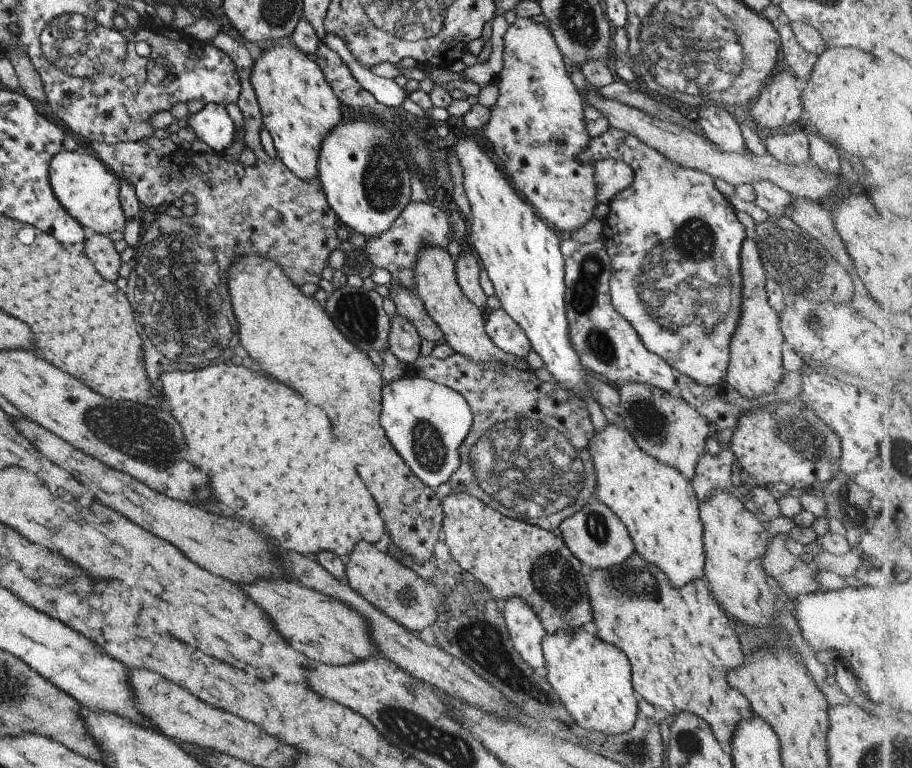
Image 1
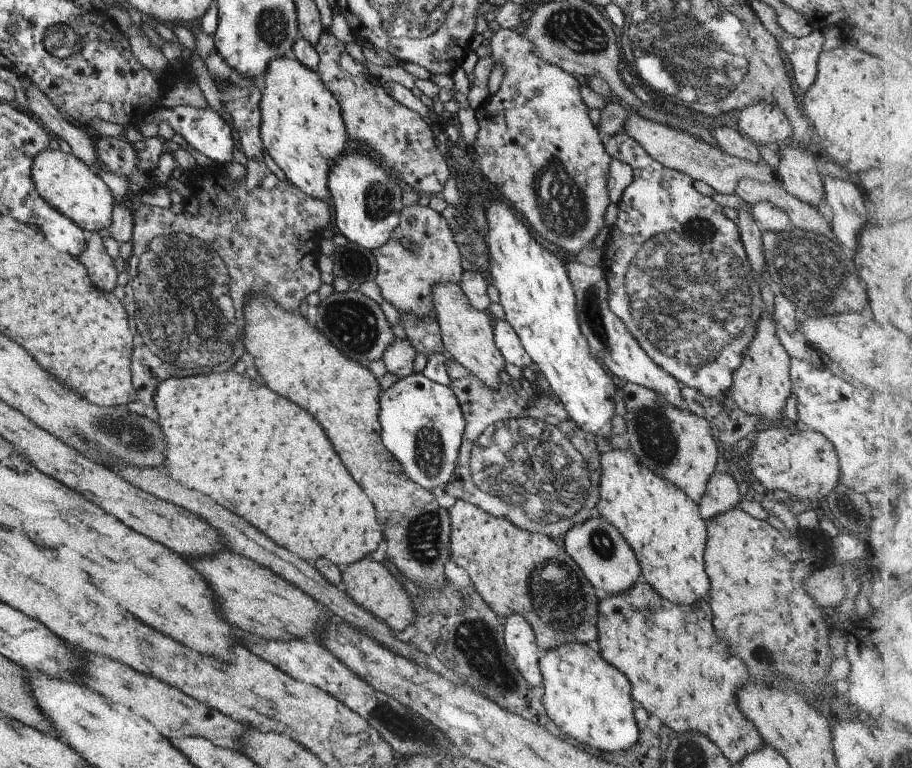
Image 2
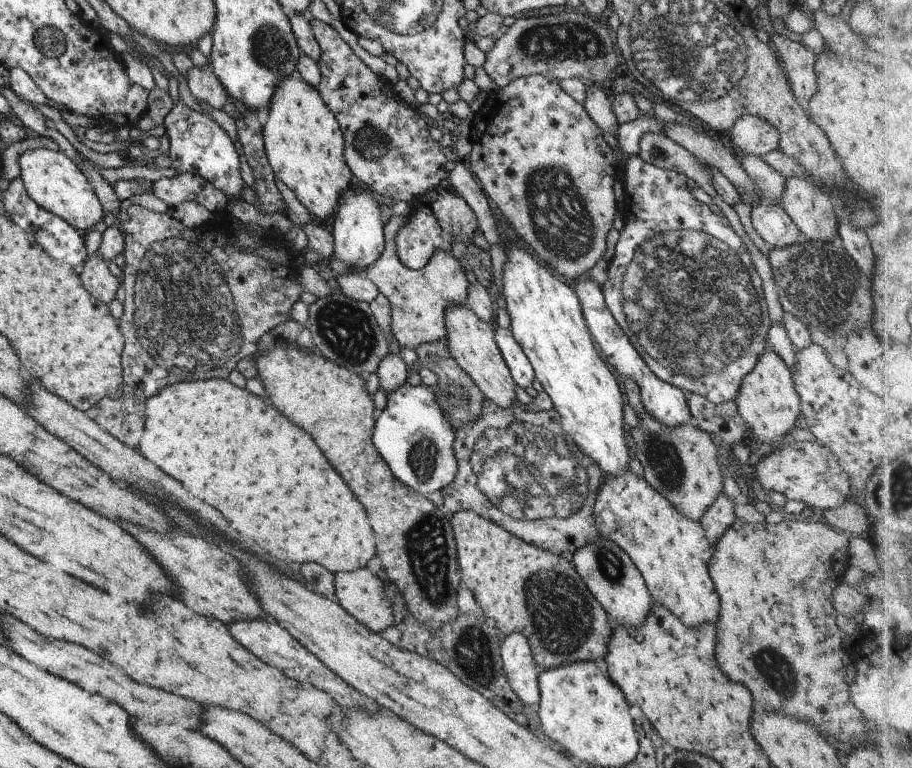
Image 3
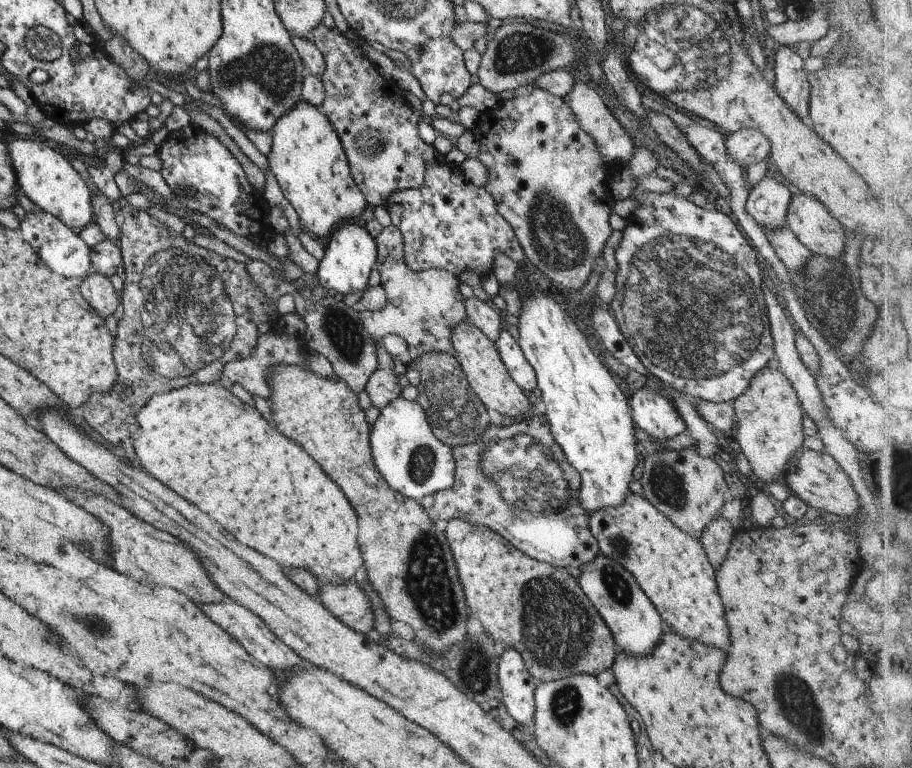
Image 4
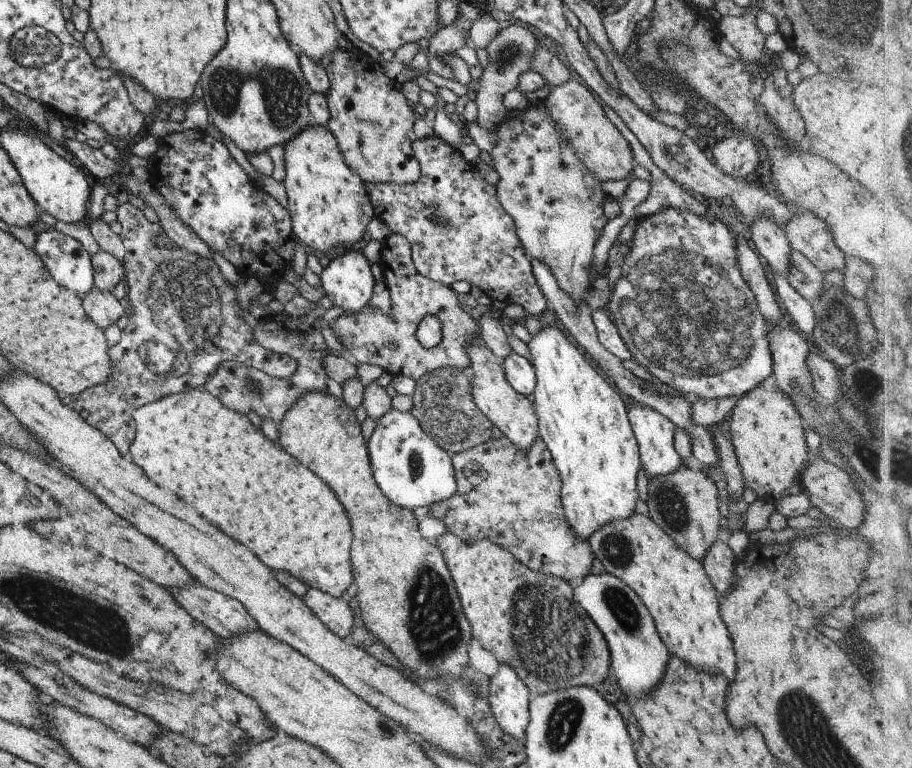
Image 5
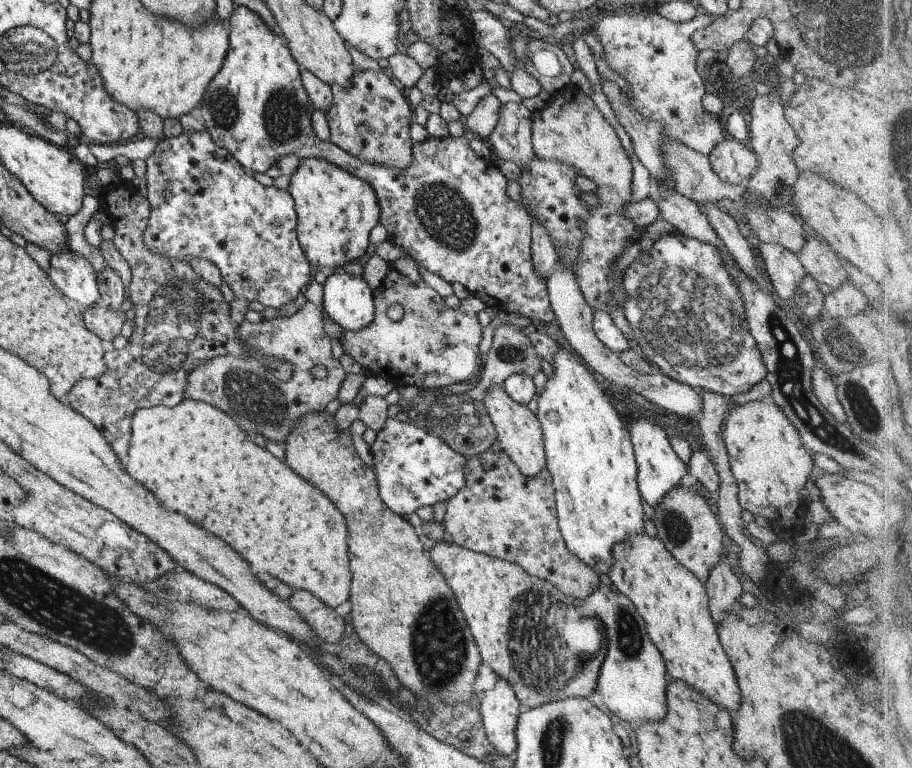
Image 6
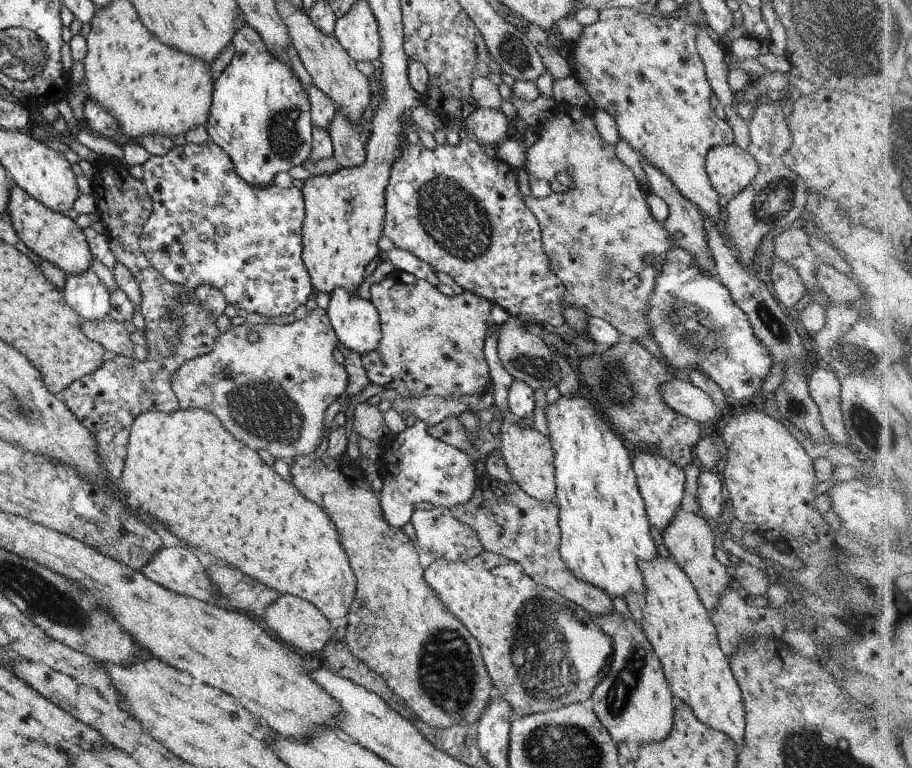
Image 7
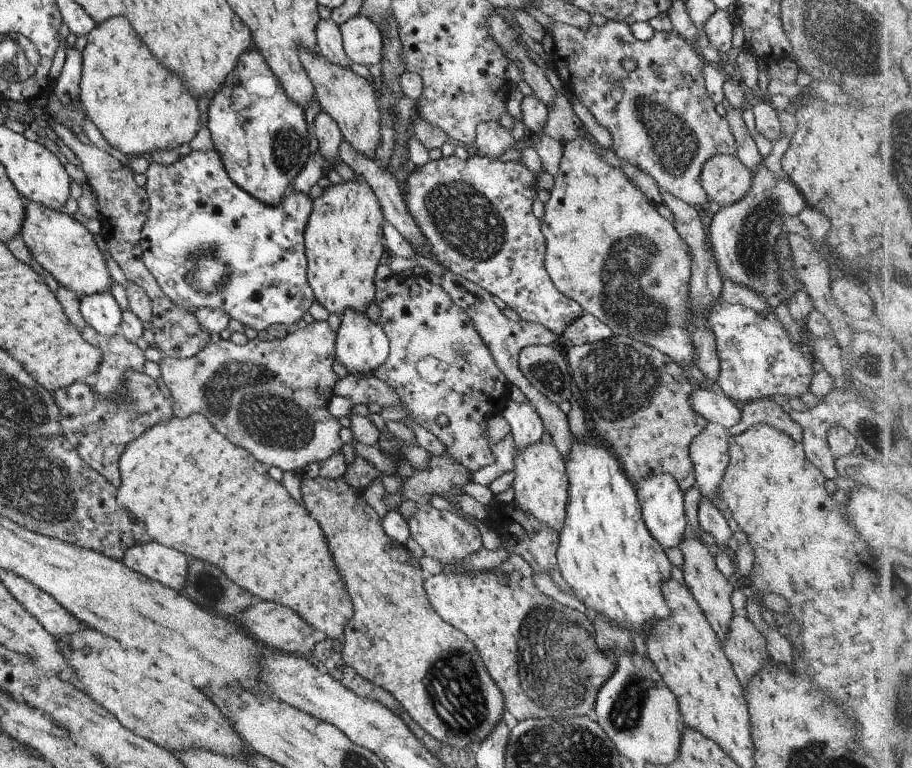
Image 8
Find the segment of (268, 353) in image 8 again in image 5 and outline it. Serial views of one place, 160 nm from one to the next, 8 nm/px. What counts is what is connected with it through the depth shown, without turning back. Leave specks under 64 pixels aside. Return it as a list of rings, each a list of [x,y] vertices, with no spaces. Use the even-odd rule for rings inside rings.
[[[314,311],[309,315],[302,317],[292,318],[284,312],[281,312],[275,316],[271,316],[265,320],[259,320],[256,326],[252,329],[252,335],[254,336],[254,344],[262,346],[265,350],[285,354],[289,358],[292,358],[296,362],[295,370],[286,378],[270,377],[264,372],[257,370],[256,368],[242,365],[241,363],[235,363],[230,361],[222,362],[217,370],[205,381],[202,386],[203,389],[209,391],[215,398],[221,401],[226,407],[231,410],[237,411],[241,414],[246,414],[249,410],[252,410],[259,416],[259,418],[270,418],[278,430],[278,422],[281,420],[283,413],[296,401],[296,398],[307,391],[321,391],[326,392],[325,381],[327,376],[323,368],[324,357],[328,354],[325,341],[320,333],[320,327],[318,320],[316,320],[318,311]]]

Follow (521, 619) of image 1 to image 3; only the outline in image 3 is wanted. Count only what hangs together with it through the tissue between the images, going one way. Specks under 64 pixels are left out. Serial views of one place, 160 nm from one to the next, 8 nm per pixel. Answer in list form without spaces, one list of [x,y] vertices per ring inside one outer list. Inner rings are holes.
[[[509,633],[500,643],[505,678],[511,690],[525,702],[537,704],[540,699],[537,677],[539,668],[531,656],[524,634]]]

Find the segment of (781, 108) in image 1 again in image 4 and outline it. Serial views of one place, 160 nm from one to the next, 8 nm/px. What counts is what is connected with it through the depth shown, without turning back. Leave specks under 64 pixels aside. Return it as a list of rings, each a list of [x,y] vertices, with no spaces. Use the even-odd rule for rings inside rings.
[[[742,127],[733,131],[724,140],[726,151],[745,170],[747,164],[761,162],[770,154],[768,138],[757,129]]]

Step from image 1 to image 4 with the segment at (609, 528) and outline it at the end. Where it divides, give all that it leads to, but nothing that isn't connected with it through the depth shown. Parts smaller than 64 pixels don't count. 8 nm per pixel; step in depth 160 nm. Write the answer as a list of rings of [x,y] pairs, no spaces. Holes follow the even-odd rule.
[[[597,553],[590,561],[582,564],[578,585],[610,630],[618,652],[644,656],[657,644],[665,625],[633,575],[615,559]]]

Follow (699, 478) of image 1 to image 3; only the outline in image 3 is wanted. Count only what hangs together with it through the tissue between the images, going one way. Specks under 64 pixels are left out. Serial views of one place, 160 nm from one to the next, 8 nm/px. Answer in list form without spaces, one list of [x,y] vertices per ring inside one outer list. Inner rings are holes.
[[[719,494],[698,520],[710,546],[721,536],[721,533],[735,520],[732,500],[725,494]]]

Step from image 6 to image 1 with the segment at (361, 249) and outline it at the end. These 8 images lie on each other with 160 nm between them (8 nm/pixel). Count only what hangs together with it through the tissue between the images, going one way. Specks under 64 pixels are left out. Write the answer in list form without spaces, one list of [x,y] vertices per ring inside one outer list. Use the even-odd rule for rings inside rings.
[[[269,45],[267,48],[261,50],[260,56],[253,61],[249,75],[249,82],[251,83],[252,89],[254,90],[256,96],[256,101],[261,113],[262,126],[265,130],[267,130],[267,132],[269,132],[272,138],[277,158],[300,179],[309,180],[313,177],[317,177],[318,170],[316,167],[316,160],[318,157],[318,150],[320,149],[321,139],[331,130],[331,128],[333,128],[342,119],[344,111],[341,107],[339,99],[336,97],[336,94],[333,94],[329,83],[325,80],[324,74],[317,66],[317,63],[314,61],[313,57],[303,54],[295,46]]]

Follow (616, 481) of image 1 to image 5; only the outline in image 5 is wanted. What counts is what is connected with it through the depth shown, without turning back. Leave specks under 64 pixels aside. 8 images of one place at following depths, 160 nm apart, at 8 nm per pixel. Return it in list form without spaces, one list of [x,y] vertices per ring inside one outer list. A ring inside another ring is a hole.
[[[631,513],[624,519],[613,519],[597,527],[587,538],[594,558],[600,560],[605,573],[620,578],[641,599],[653,619],[657,634],[669,654],[701,670],[721,672],[727,680],[733,680],[735,660],[733,645],[725,623],[718,613],[719,596],[705,574],[702,561],[687,554],[653,520],[640,513]]]

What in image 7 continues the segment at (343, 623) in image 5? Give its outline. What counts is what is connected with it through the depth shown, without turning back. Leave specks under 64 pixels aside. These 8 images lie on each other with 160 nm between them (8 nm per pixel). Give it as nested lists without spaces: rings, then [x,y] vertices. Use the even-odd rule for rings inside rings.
[[[289,593],[279,595],[267,608],[257,614],[260,614],[269,630],[275,632],[277,639],[296,648],[296,651],[306,652],[307,655],[319,654],[325,642],[333,636],[334,628],[317,608]]]

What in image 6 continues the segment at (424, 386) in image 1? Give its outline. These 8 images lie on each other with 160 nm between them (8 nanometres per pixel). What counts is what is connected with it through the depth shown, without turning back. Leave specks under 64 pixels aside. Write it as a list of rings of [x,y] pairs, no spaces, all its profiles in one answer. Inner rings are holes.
[[[387,417],[384,425],[376,432],[376,437],[369,447],[373,460],[373,472],[375,475],[379,498],[383,504],[399,516],[411,514],[425,505],[432,506],[435,502],[446,502],[449,497],[457,494],[465,484],[463,467],[465,458],[451,450],[443,441],[435,435],[424,430],[422,424],[402,422],[395,417]]]

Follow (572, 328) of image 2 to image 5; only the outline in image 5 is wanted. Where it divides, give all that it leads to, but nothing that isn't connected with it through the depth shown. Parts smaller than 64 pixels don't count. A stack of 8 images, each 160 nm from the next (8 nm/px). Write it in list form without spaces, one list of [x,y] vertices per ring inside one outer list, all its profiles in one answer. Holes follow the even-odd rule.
[[[555,325],[542,326],[530,336],[526,346],[536,376],[532,403],[538,422],[538,436],[549,450],[560,474],[560,501],[565,520],[580,539],[587,541],[588,536],[603,523],[635,513],[633,508],[638,499],[635,477],[640,463],[637,443],[621,396],[603,380],[603,376],[577,350],[577,345],[571,344],[559,328]]]

